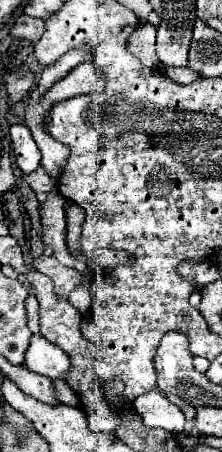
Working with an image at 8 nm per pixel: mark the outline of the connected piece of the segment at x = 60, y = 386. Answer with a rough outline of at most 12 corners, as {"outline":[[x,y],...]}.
{"outline":[[52,380],[61,403],[80,405],[77,395],[64,380]]}

